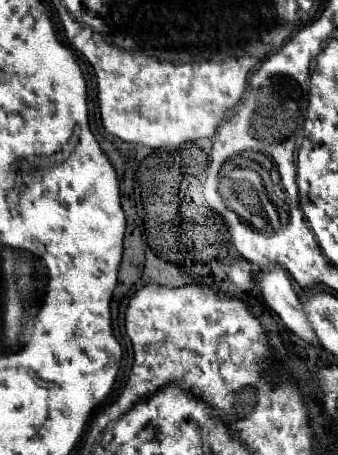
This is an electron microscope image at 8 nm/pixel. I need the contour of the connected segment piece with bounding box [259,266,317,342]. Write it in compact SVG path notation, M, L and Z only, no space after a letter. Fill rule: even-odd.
M275 266L275 268L267 270L265 274L261 274L259 284L261 284L261 292L263 292L267 306L281 316L283 324L291 332L295 332L299 338L303 338L305 342L317 342L317 336L307 322L307 316L291 286L287 272L283 268Z

